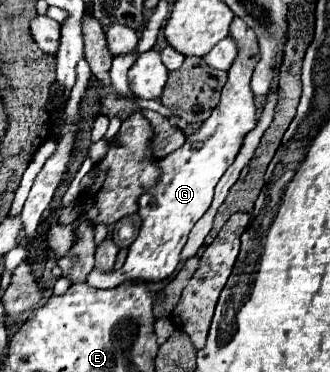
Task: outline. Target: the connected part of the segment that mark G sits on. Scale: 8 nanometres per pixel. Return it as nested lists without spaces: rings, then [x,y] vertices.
[[[239,16],[233,18],[229,36],[237,44],[237,58],[229,68],[229,80],[221,92],[221,100],[213,110],[211,118],[201,124],[197,132],[193,132],[181,148],[167,154],[157,162],[161,176],[155,186],[151,186],[137,202],[139,202],[139,216],[143,220],[139,236],[129,246],[129,256],[121,270],[101,272],[91,270],[87,276],[87,284],[93,288],[115,288],[125,280],[147,280],[159,282],[169,278],[181,262],[181,250],[187,242],[187,236],[193,224],[207,212],[213,200],[213,190],[221,180],[227,166],[233,164],[239,148],[243,144],[243,136],[251,132],[257,124],[257,106],[255,94],[251,92],[251,76],[253,68],[259,62],[259,46],[257,36],[243,24]]]

